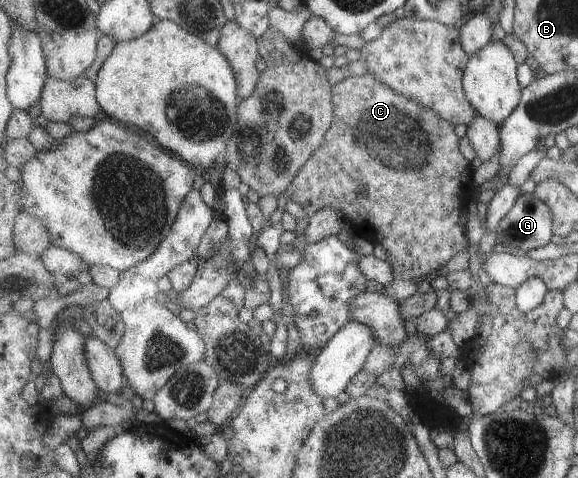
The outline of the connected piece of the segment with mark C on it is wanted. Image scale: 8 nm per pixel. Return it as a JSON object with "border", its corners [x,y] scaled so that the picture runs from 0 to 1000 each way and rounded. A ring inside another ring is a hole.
{"border":[[[644,151],[578,176],[576,215],[580,245],[562,295],[509,372],[495,410],[517,427],[535,454],[557,435],[590,439],[599,460],[619,477],[619,494],[668,527],[668,544],[678,552],[685,584],[720,590],[810,523],[806,464],[798,469],[796,452],[813,421],[810,400],[818,385],[820,351],[796,318],[796,285],[789,280],[785,259],[765,251],[723,209],[706,209],[682,192]],[[664,347],[682,360],[661,360]],[[625,389],[631,393],[626,406]]]}

